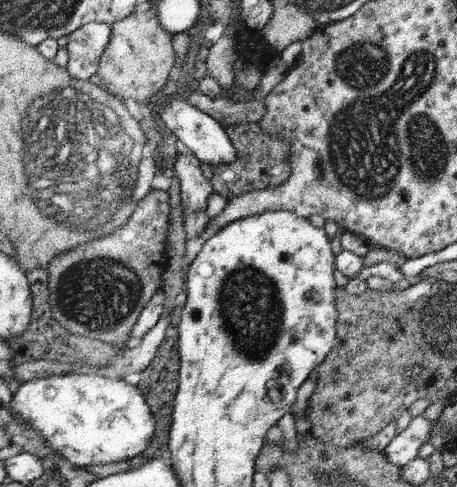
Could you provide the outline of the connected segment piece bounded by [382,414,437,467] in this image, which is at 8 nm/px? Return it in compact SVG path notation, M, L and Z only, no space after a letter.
M422 414L413 418L409 426L398 436L395 436L382 451L386 461L402 467L408 461L418 457L419 448L422 443L429 442L429 432L436 421L428 422L426 418L422 417Z

